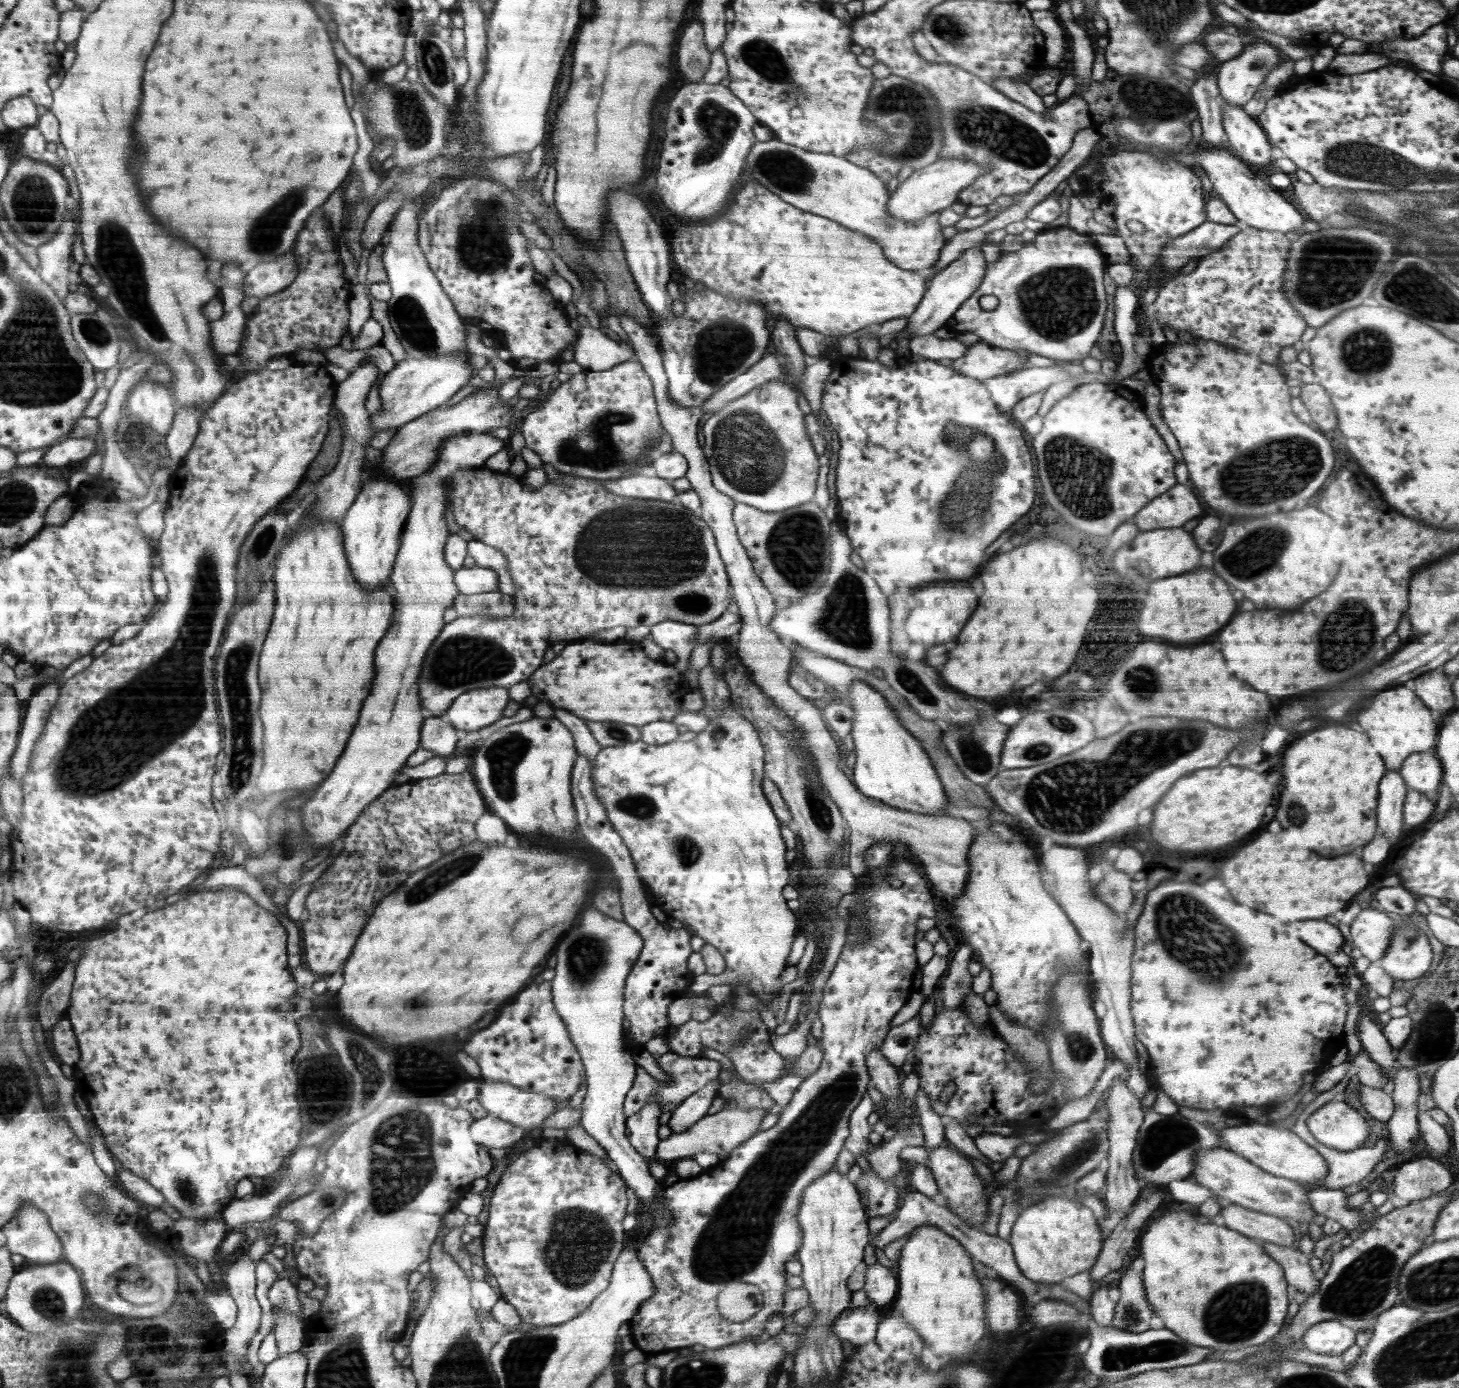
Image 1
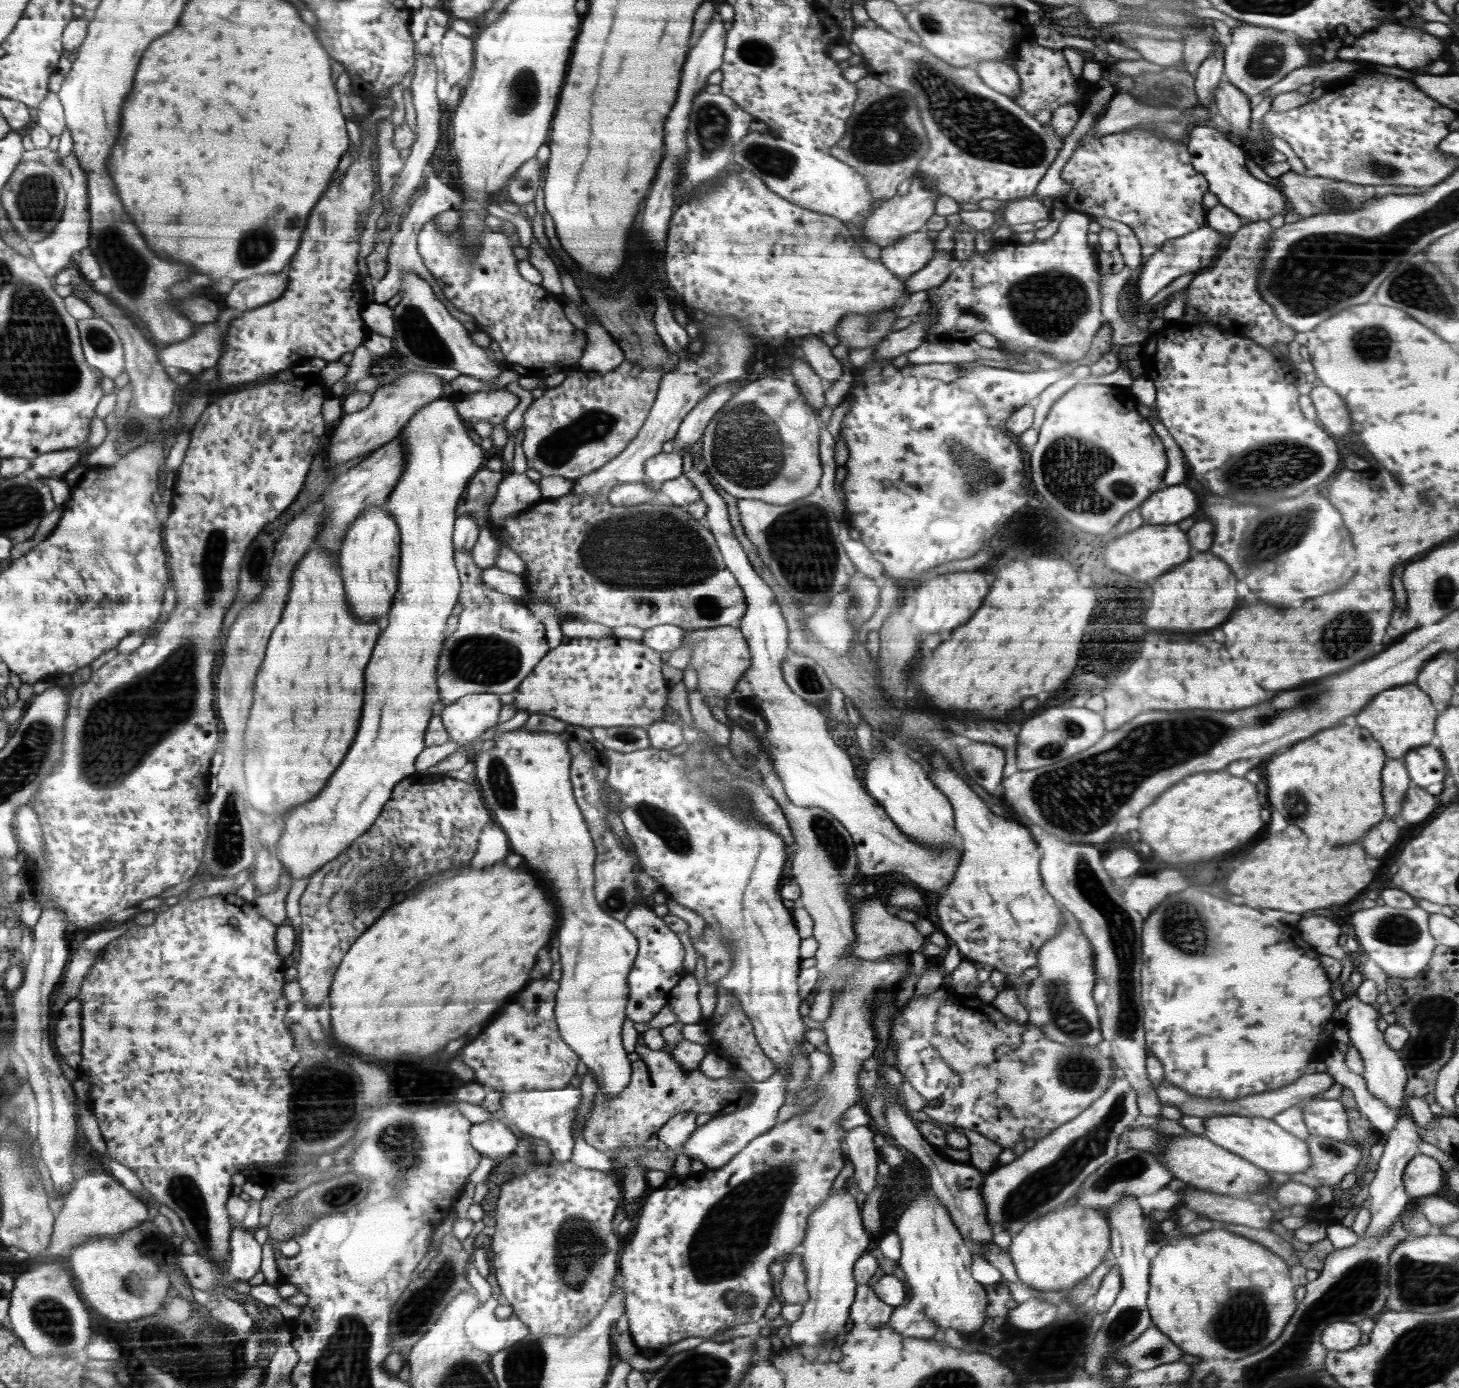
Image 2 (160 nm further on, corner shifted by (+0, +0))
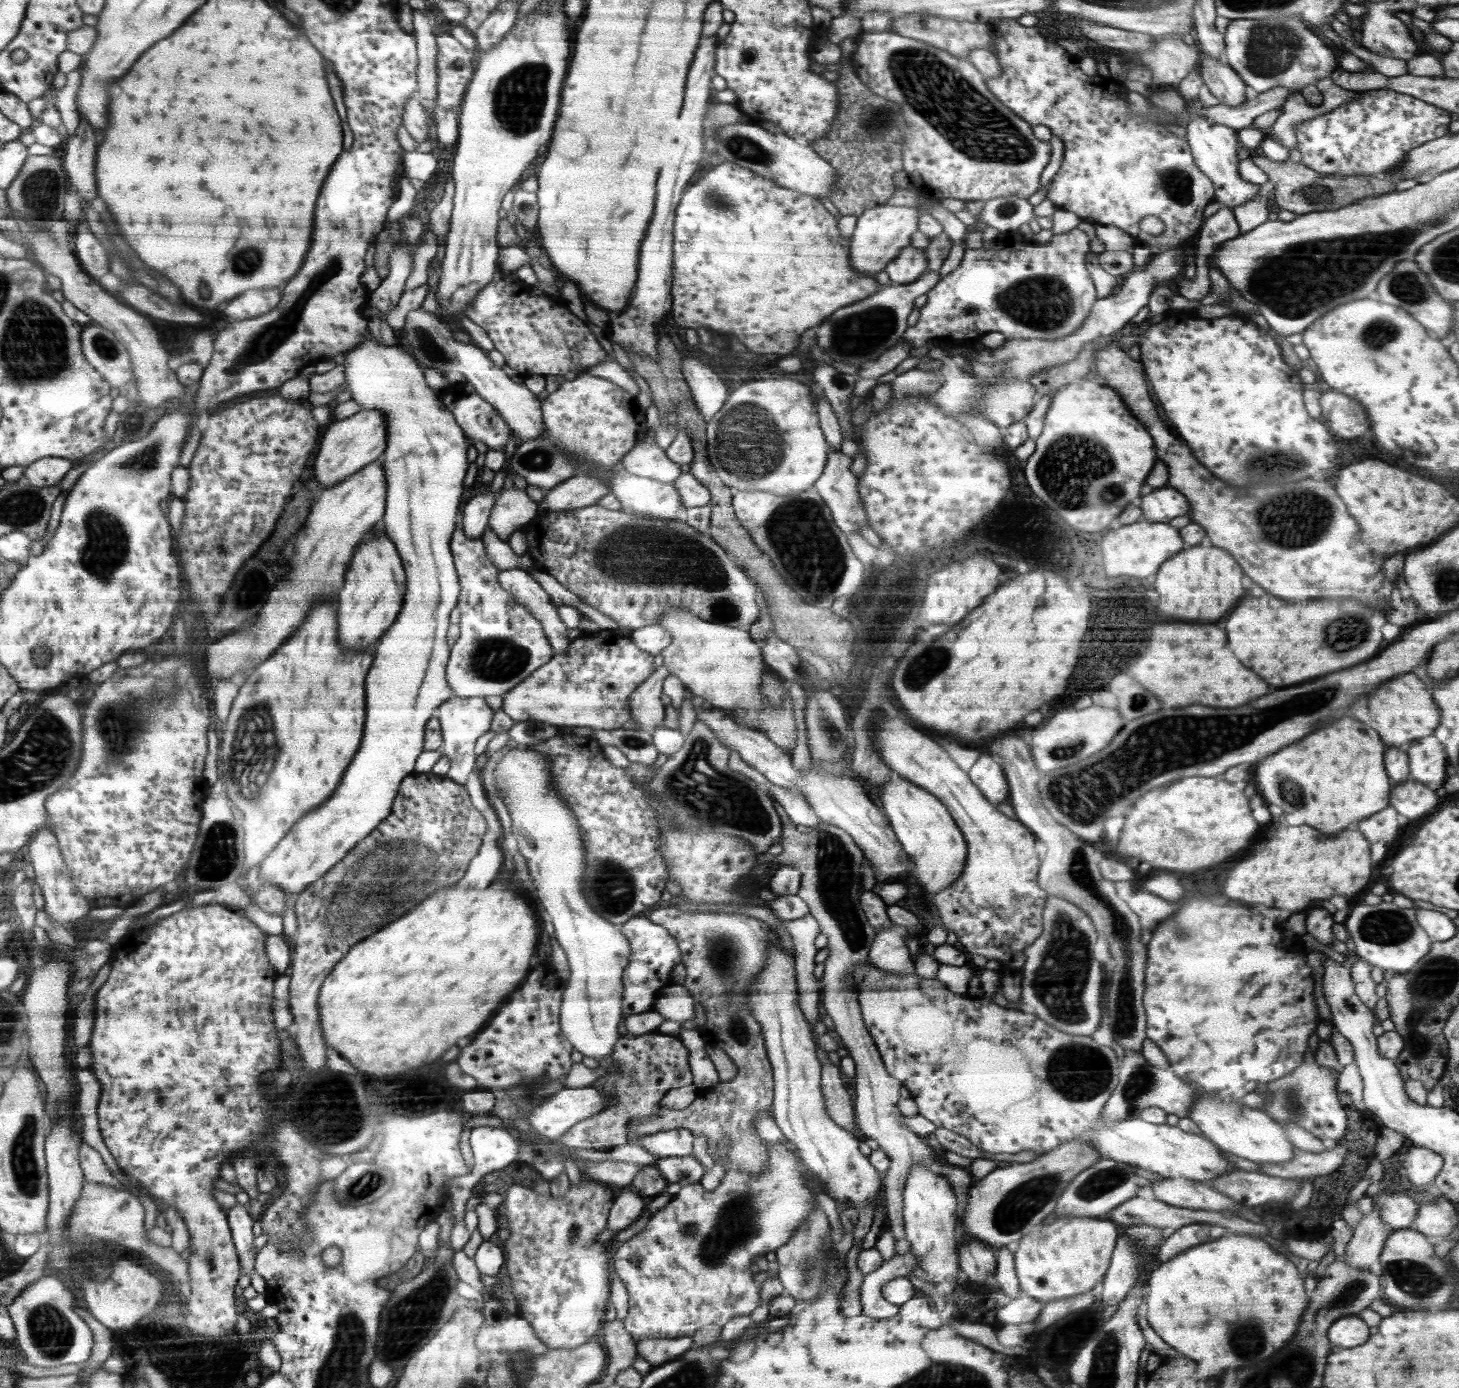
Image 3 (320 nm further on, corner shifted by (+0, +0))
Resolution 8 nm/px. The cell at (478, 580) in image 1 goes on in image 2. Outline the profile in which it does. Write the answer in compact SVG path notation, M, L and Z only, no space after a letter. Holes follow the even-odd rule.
M499 568L483 569L483 581L491 589L507 594L515 600L528 602L529 588L527 587L525 576L509 573Z

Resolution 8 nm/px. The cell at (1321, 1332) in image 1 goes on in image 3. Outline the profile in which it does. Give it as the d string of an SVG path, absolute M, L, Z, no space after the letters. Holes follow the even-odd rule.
M1360 1315L1343 1316L1332 1323L1327 1337L1332 1346L1354 1348L1368 1340L1368 1329L1369 1325Z

